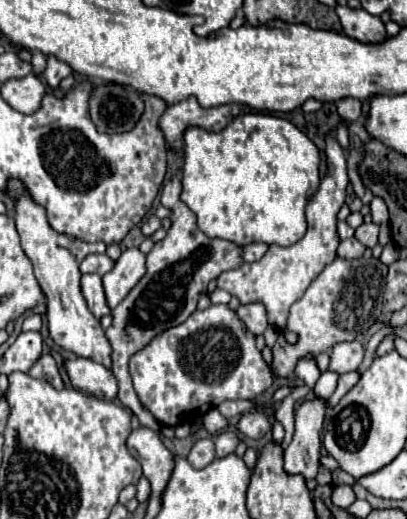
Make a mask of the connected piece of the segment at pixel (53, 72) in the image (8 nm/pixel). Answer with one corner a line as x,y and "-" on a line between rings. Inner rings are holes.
50,55
50,57
48,57
46,71
44,71
42,75
44,75
44,79
48,81
48,85
50,85
52,89
56,89
58,83
60,83
64,77
72,75
72,69
70,69
70,65
66,65
64,61
60,61
60,59
56,59
56,57

